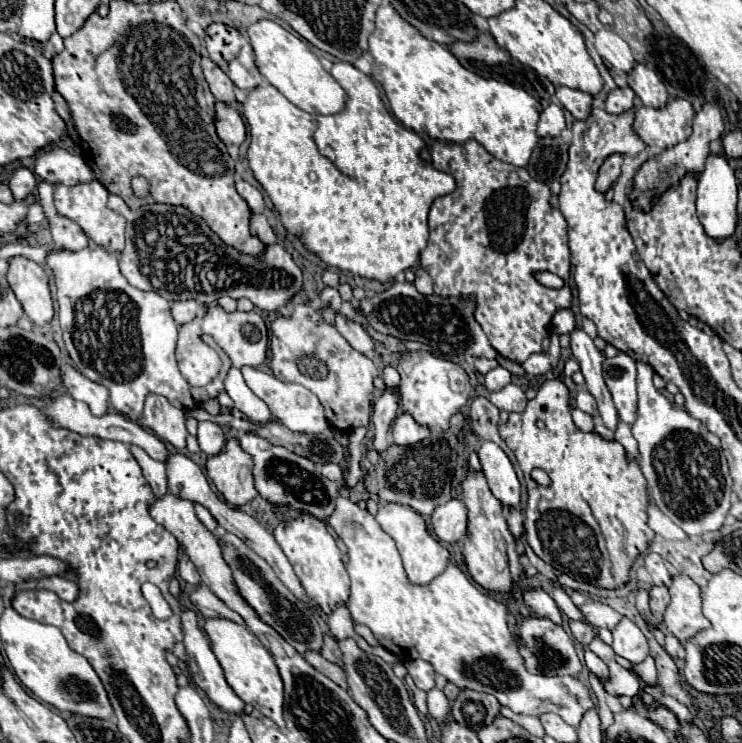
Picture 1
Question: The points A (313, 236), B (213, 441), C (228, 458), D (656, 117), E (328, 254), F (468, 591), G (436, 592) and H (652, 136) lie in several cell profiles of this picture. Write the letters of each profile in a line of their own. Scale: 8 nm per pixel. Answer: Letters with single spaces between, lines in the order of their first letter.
A E
B
C
D H
F G

